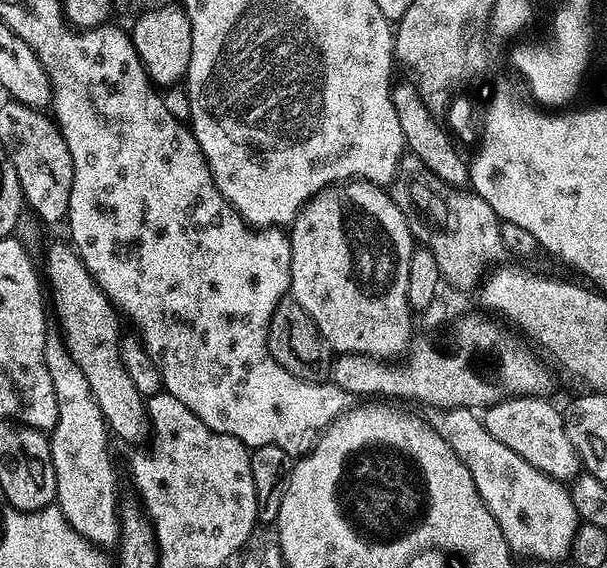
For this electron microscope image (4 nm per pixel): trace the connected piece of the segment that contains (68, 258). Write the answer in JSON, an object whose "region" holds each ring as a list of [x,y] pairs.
{"region":[[[70,242],[49,244],[43,263],[41,259],[41,267],[45,272],[45,287],[49,292],[54,318],[55,315],[59,318],[57,323],[61,328],[64,344],[78,368],[85,373],[107,421],[110,434],[115,437],[120,435],[127,443],[135,443],[131,445],[142,444],[151,434],[151,422],[147,420],[147,399],[137,393],[137,385],[133,385],[133,380],[121,361],[120,312],[97,285],[89,269],[85,269],[81,257]]]}

